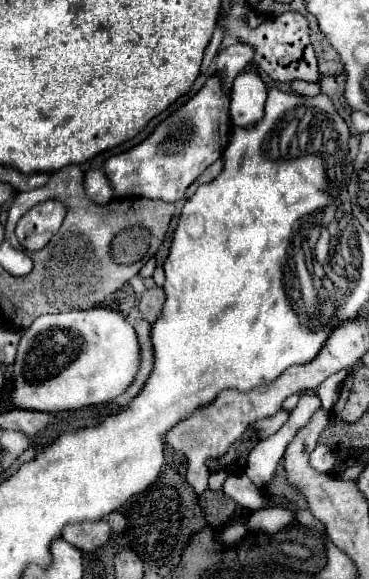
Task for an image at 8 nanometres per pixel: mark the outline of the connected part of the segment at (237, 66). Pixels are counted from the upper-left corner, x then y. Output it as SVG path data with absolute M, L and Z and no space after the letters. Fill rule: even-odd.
M232 45L226 49L220 49L216 59L216 73L222 77L222 87L228 91L232 87L232 79L244 71L244 67L250 63L250 45Z

